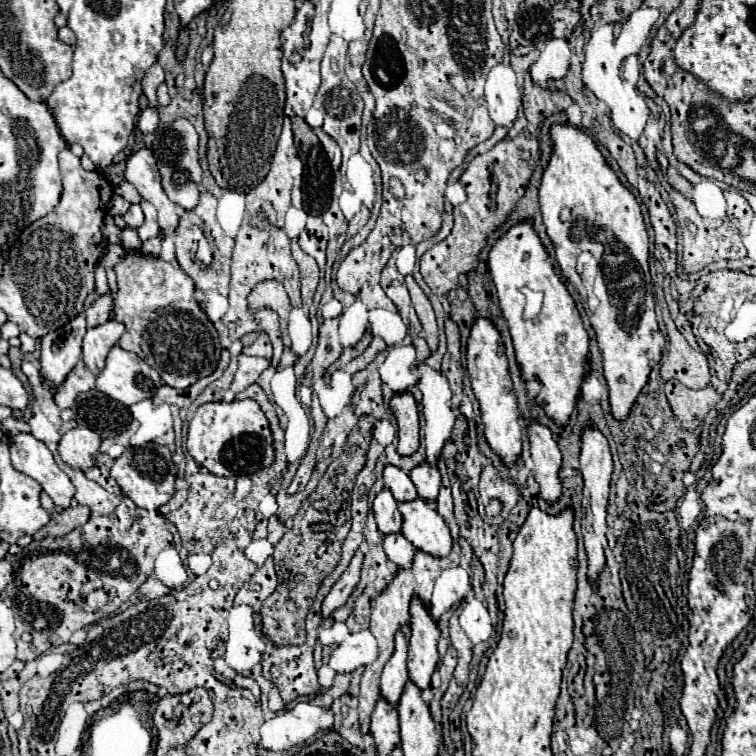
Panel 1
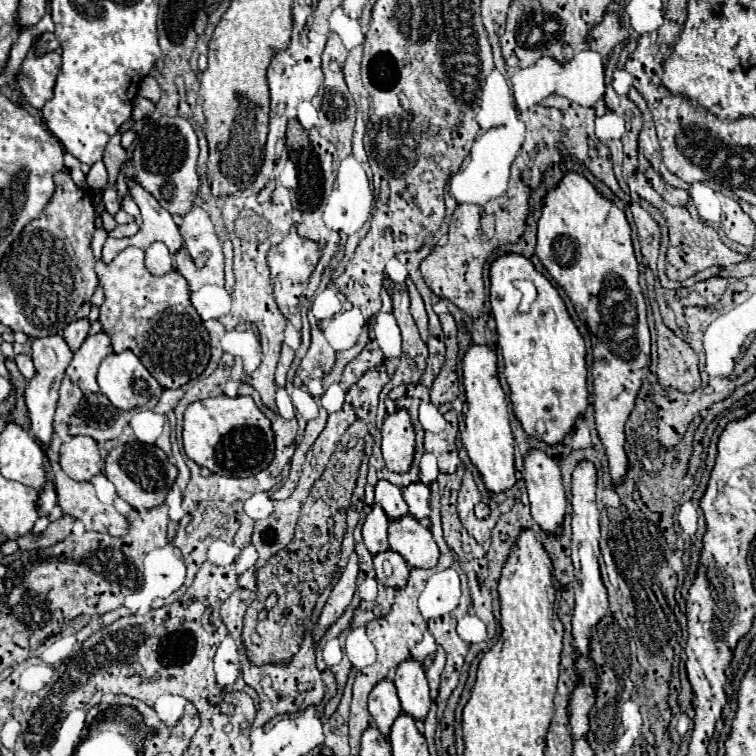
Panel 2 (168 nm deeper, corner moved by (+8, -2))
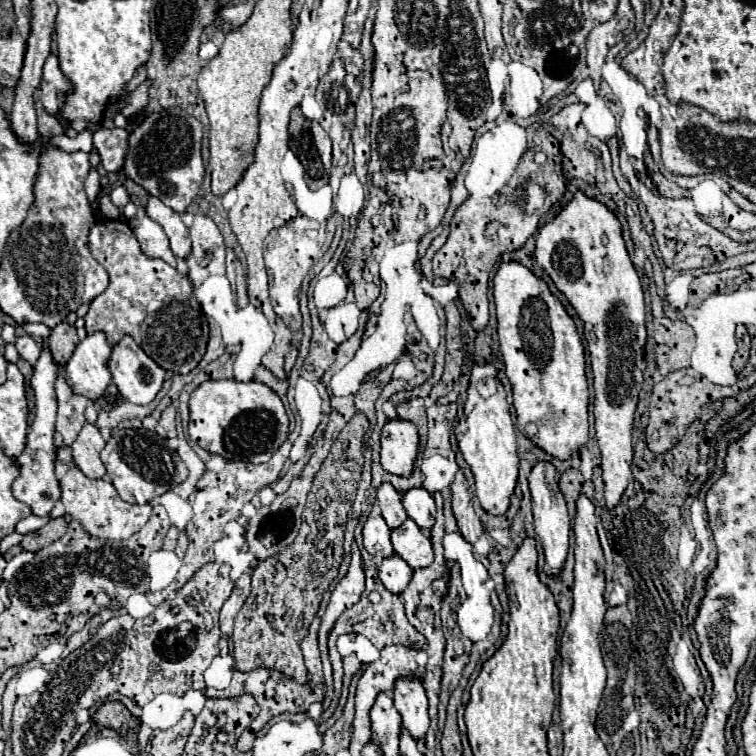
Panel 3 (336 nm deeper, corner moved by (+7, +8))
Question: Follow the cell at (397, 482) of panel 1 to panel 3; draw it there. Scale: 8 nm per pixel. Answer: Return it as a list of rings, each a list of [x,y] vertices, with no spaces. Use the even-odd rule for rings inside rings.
[[[383,482],[377,488],[377,504],[381,506],[381,516],[385,518],[389,528],[401,526],[407,518],[407,512],[401,504],[401,494],[389,482]]]

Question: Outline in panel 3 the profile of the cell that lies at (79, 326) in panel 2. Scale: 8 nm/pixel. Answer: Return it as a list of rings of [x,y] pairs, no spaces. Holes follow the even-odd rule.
[[[61,322],[57,324],[53,330],[51,330],[51,336],[47,340],[49,344],[49,350],[55,358],[55,362],[59,362],[61,366],[67,364],[67,360],[71,358],[75,346],[79,342],[79,336],[77,336],[77,328],[69,322]]]

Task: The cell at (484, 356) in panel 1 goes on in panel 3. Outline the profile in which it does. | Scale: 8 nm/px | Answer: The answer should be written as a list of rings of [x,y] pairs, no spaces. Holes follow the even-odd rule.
[[[475,364],[471,370],[471,382],[467,390],[467,402],[465,402],[465,420],[461,426],[455,428],[459,450],[463,452],[465,462],[471,466],[475,476],[475,488],[477,498],[481,506],[489,514],[505,514],[509,508],[509,498],[517,484],[517,470],[519,470],[519,456],[517,456],[517,440],[515,440],[515,428],[509,414],[509,404],[505,398],[505,388],[497,380],[497,370],[493,364]],[[481,380],[495,380],[497,392],[493,396],[481,396],[477,390],[477,384]]]

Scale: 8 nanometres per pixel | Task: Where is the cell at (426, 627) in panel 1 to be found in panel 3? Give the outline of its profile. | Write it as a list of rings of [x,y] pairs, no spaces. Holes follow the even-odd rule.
[[[399,678],[393,688],[393,700],[403,718],[403,728],[409,730],[413,738],[423,738],[429,728],[429,716],[427,694],[421,678]]]

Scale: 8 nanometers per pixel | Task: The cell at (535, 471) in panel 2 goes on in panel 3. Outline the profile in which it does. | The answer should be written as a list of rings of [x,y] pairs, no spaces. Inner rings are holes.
[[[547,460],[537,462],[529,474],[529,488],[531,488],[531,498],[533,498],[535,532],[541,538],[543,552],[545,552],[545,572],[555,576],[561,570],[567,558],[567,550],[569,550],[569,514],[567,514],[563,492],[557,482],[557,468]]]

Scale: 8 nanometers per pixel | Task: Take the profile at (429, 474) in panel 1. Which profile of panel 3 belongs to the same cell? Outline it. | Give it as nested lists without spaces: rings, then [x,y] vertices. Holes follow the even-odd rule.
[[[411,488],[403,494],[403,508],[419,528],[431,528],[435,522],[435,500],[425,488]]]

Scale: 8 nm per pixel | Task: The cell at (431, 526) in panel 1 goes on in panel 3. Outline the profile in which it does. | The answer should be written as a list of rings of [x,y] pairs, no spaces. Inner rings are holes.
[[[411,518],[391,530],[391,544],[395,554],[399,554],[411,568],[423,568],[433,562],[433,544]]]

